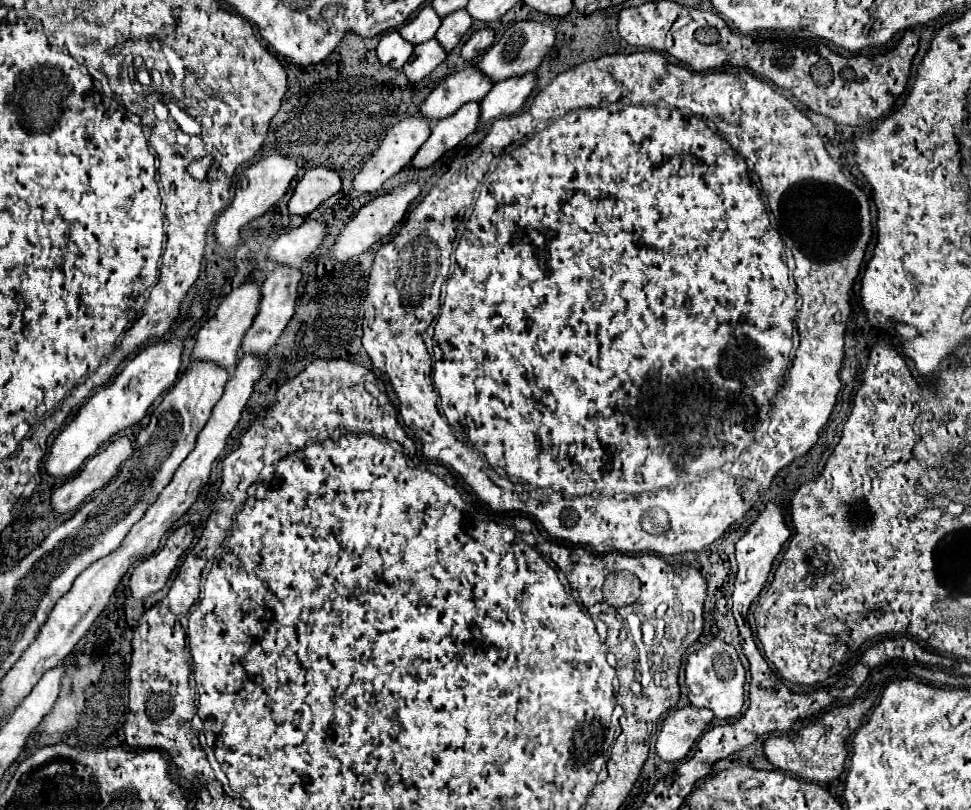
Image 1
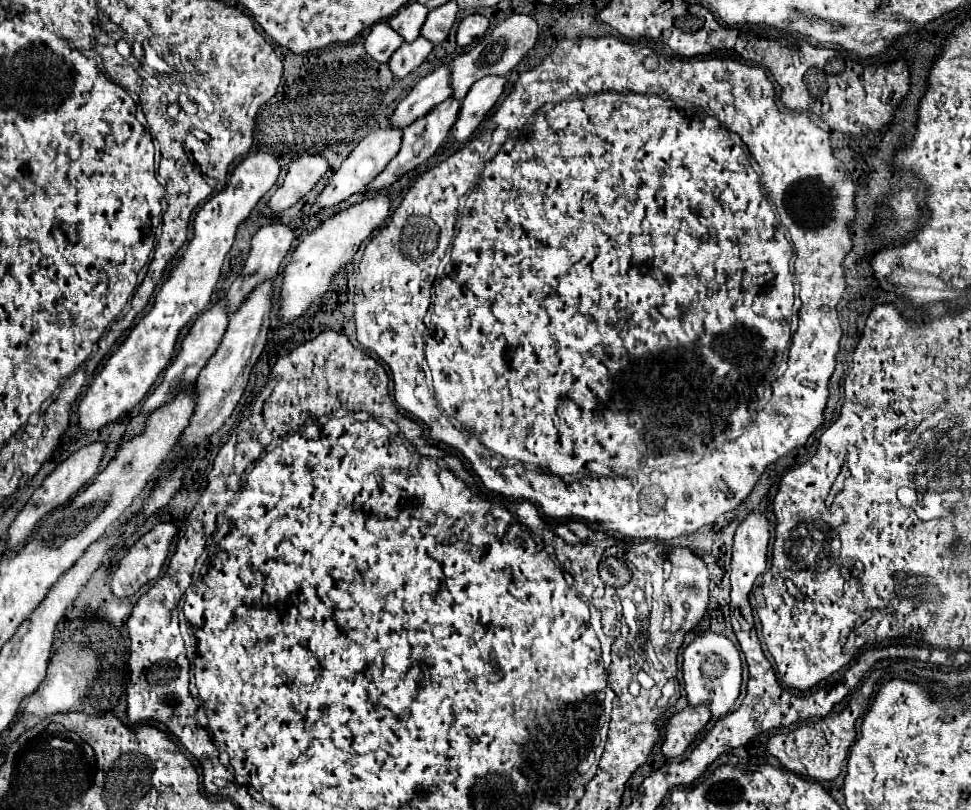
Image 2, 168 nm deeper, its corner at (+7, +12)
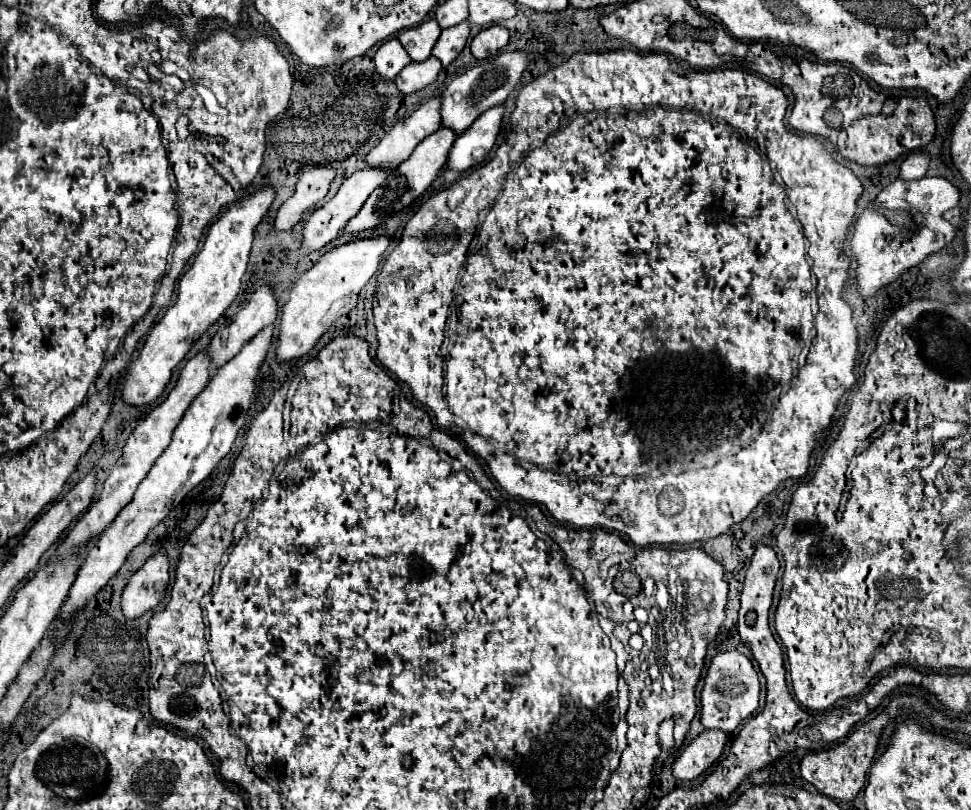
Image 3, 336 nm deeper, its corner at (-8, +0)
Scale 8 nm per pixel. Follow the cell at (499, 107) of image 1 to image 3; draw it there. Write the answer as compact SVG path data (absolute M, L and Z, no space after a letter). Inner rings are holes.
M504 105L492 107L484 115L480 115L480 119L476 119L472 127L464 131L464 135L458 135L448 153L450 157L446 161L446 167L454 171L466 171L470 167L480 165L496 143L496 137L500 133L502 113Z

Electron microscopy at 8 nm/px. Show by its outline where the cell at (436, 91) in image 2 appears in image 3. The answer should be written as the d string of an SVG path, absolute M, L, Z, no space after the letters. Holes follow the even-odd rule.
M430 99L408 119L396 123L384 139L368 153L366 167L370 169L396 169L406 161L416 145L440 129L440 99Z

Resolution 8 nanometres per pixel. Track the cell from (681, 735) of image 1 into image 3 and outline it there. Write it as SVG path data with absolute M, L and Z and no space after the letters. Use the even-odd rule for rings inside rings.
M710 729L700 733L672 763L672 775L680 781L694 781L716 763L724 751L726 733Z

